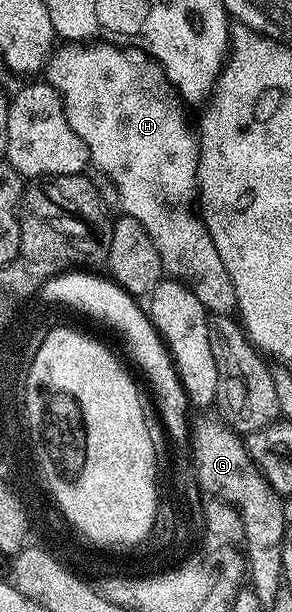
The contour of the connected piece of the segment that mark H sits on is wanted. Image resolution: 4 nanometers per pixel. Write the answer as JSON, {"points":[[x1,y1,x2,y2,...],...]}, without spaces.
{"points":[[104,42,98,43,96,46,61,46,56,49,47,65,48,83,53,85,53,89,61,95,61,100,65,103,65,113,68,121,71,122,71,128,79,134,79,138,83,138,83,142,89,151,90,161,95,165,96,171,107,174,107,178,111,178,111,182,115,182,115,186,121,195,121,208,124,215,135,218,143,226,143,230,147,230,147,234,151,234,151,238,155,242,155,250,159,250,159,258,161,259,162,269,172,279,181,281,182,284,188,284,190,290,195,294,195,298,199,298,199,302,203,302,203,306,213,314,229,314,236,309,237,299,235,298,235,286,231,282,231,274,227,274,227,266,223,266,223,258,219,258,219,250,215,250,215,242,211,242,211,234,205,228,205,222,201,219,198,212,199,193,197,191,197,153,199,151,198,137,189,130,185,125,185,120,181,116,177,116,177,112,173,109,171,101,165,97,165,92,161,89,163,80,160,75,149,76,149,72,141,63,147,60,144,52,137,48,128,46,114,46]]}

